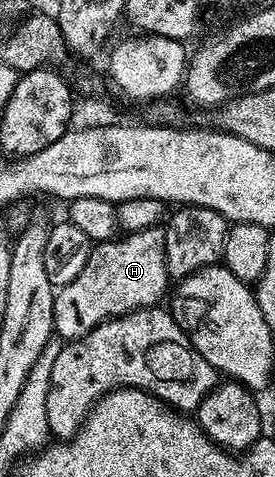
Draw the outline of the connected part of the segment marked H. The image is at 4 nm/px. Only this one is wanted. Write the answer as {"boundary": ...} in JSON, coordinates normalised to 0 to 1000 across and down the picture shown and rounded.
{"boundary":[[[593,476],[473,486],[353,509],[327,541],[313,541],[313,558],[298,558],[298,574],[200,614],[189,677],[200,702],[233,717],[291,713],[389,671],[578,639],[596,610],[600,621],[615,610],[611,595],[618,604]]]}

